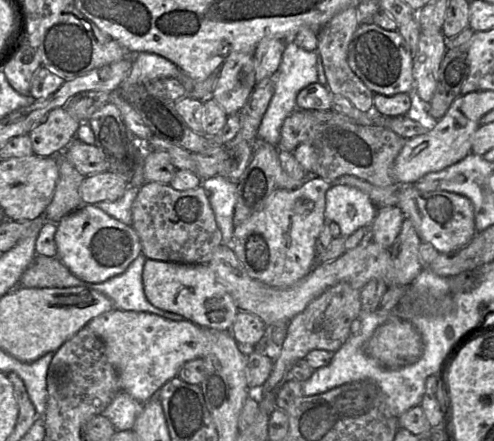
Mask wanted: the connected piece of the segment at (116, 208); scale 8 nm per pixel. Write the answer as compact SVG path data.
M143 164L137 166L137 170L130 181L130 185L125 190L123 196L116 201L102 201L95 203L98 208L121 221L122 223L132 225L132 204L139 192L140 186L145 183L143 174Z

